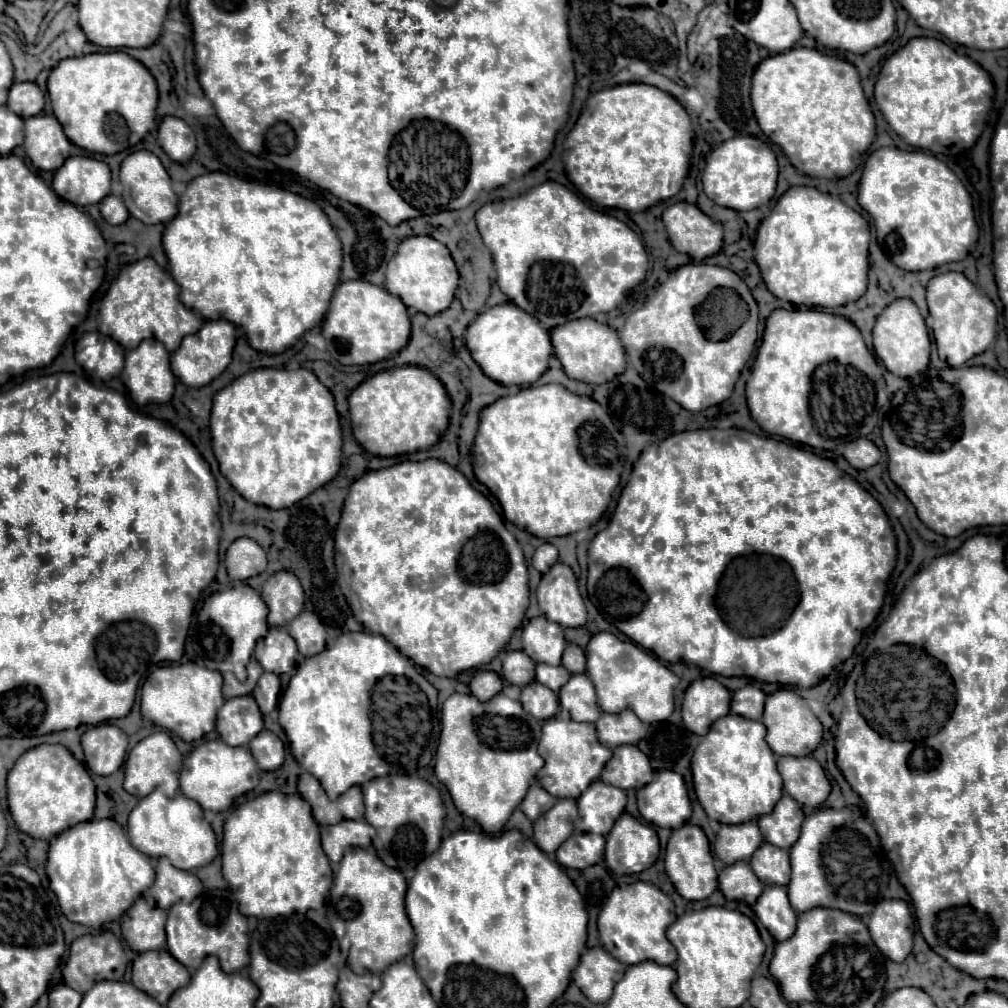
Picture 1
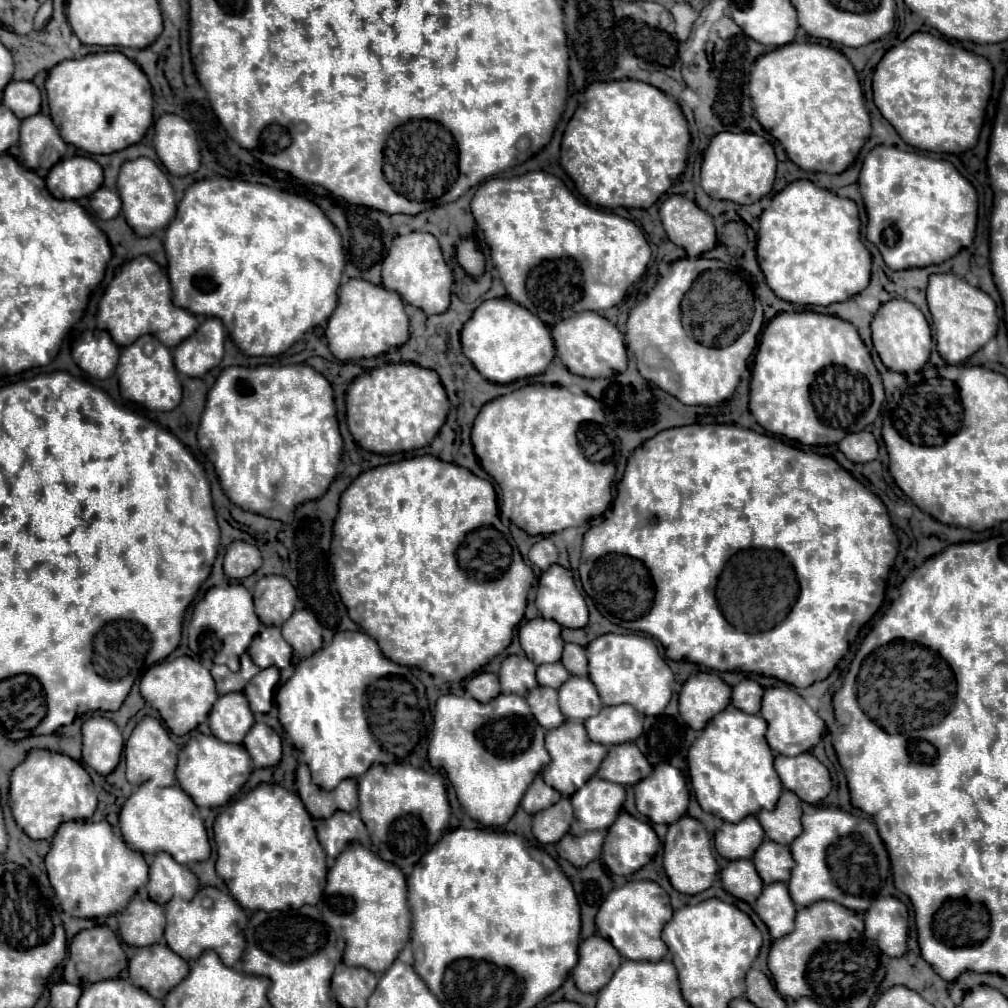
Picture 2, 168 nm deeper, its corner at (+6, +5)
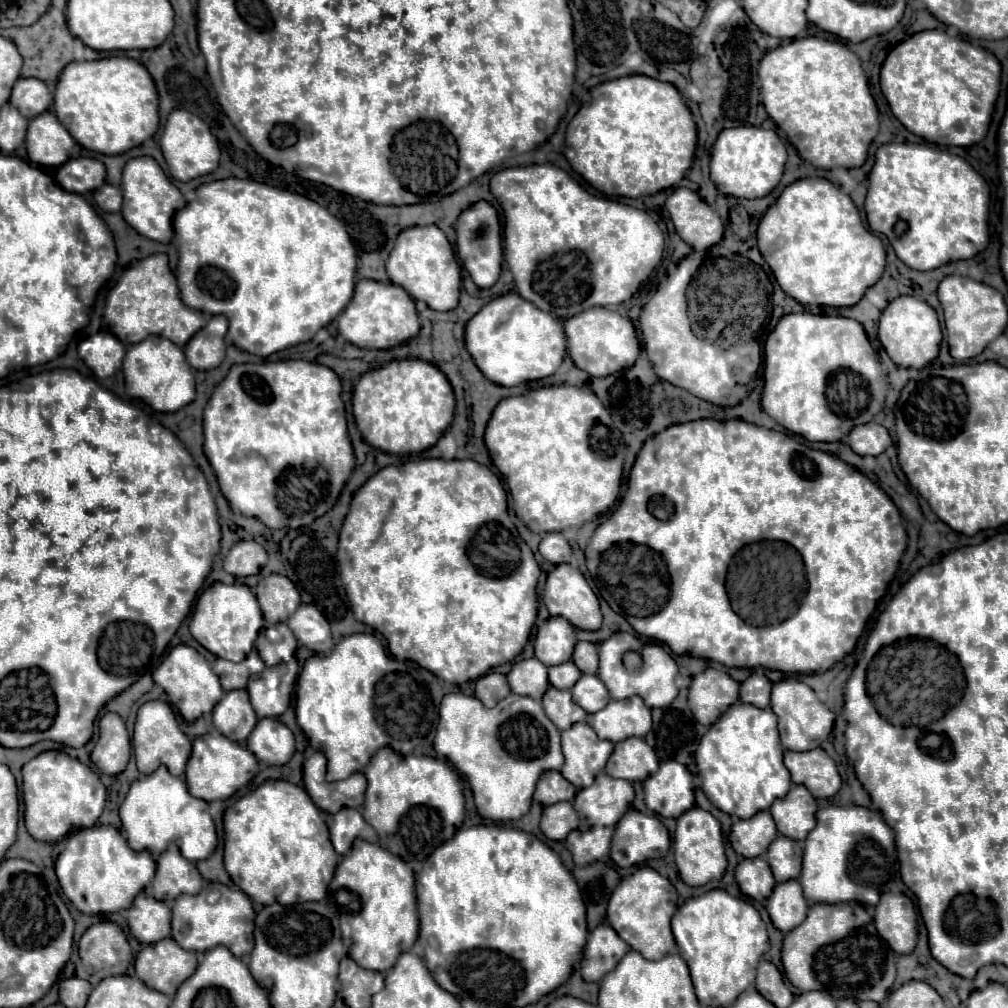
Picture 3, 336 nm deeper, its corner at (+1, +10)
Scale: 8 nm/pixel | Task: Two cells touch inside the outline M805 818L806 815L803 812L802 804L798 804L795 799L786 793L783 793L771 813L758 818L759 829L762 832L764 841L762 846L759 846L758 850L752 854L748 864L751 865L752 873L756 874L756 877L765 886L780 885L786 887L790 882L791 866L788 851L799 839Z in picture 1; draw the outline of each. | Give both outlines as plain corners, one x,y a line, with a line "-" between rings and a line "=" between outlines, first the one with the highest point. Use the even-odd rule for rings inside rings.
783,793
771,813
758,818
758,825
764,841
789,851
799,839
805,818
802,804
=
763,841
762,846
752,854
748,864
765,886
780,885
786,887
790,882
791,866
788,850

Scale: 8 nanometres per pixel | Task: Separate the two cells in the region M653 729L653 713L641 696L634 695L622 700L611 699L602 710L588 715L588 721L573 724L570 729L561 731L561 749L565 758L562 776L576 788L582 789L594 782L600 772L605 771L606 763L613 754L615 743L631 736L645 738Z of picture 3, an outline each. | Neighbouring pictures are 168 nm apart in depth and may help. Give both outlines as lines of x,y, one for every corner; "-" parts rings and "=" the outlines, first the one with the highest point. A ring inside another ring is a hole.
641,696
611,699
602,710
588,715
588,723
602,740
622,743
631,736
645,738
653,729
653,713
=
588,721
573,724
561,731
561,749
565,758
562,776
576,788
582,789
594,782
613,754
615,743
602,740

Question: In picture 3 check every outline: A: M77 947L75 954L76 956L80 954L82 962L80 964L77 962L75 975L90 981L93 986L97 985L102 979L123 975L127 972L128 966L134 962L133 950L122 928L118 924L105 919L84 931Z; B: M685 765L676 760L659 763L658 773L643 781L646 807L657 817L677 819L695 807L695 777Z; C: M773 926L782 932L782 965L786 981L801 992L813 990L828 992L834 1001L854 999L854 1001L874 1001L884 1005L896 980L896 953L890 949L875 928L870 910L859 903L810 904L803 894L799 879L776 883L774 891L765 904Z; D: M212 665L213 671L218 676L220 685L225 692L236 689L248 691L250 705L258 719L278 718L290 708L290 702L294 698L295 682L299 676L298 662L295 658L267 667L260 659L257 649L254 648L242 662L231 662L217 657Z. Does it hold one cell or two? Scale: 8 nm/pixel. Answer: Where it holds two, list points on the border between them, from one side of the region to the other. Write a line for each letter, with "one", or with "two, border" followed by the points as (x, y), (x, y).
A: one
B: one
C: two, border (810, 904), (806, 917), (784, 934)
D: two, border (267, 667), (253, 674), (247, 680), (245, 688)

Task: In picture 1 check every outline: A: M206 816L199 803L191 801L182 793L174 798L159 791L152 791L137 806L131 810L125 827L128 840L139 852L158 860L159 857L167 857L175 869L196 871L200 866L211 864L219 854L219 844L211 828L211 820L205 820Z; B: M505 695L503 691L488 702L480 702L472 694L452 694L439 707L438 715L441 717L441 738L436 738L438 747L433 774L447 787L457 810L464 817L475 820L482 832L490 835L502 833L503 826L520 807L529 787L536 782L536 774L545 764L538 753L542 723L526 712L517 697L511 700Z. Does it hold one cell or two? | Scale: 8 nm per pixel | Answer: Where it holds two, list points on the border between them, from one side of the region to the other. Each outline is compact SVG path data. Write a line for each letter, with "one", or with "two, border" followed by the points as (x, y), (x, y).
A: one
B: one

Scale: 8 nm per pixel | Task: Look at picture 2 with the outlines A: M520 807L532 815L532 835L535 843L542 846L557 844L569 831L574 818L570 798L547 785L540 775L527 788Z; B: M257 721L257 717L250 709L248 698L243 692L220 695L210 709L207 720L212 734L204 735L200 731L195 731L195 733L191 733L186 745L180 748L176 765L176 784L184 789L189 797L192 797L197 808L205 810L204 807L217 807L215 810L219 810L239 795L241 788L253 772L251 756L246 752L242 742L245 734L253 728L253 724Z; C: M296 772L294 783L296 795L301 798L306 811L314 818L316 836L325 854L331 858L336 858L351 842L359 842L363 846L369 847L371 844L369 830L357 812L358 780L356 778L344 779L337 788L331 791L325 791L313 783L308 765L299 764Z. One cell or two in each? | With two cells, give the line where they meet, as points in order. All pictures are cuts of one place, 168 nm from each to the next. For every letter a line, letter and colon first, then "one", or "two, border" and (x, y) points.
A: two, border (561, 795), (552, 804), (532, 815)
B: two, border (211, 734), (220, 740), (241, 744)
C: two, border (356, 811), (337, 810), (327, 818), (314, 820)

